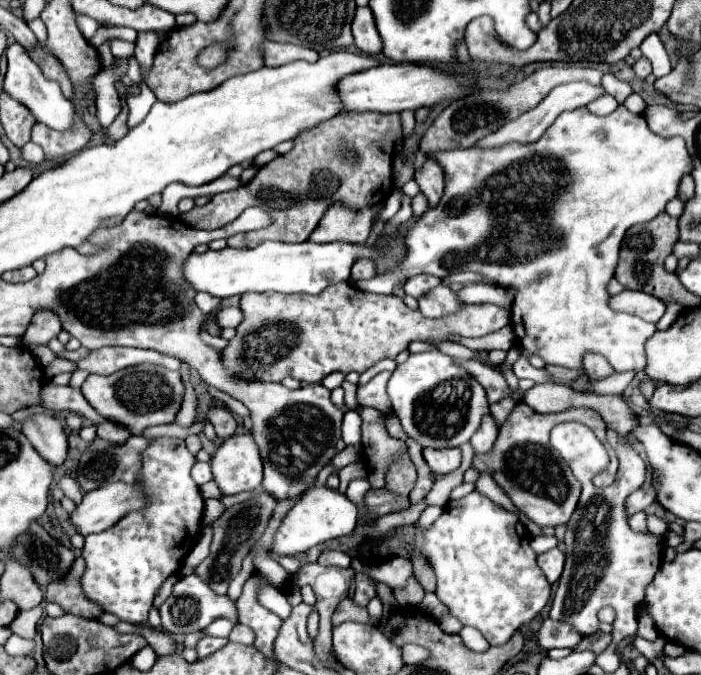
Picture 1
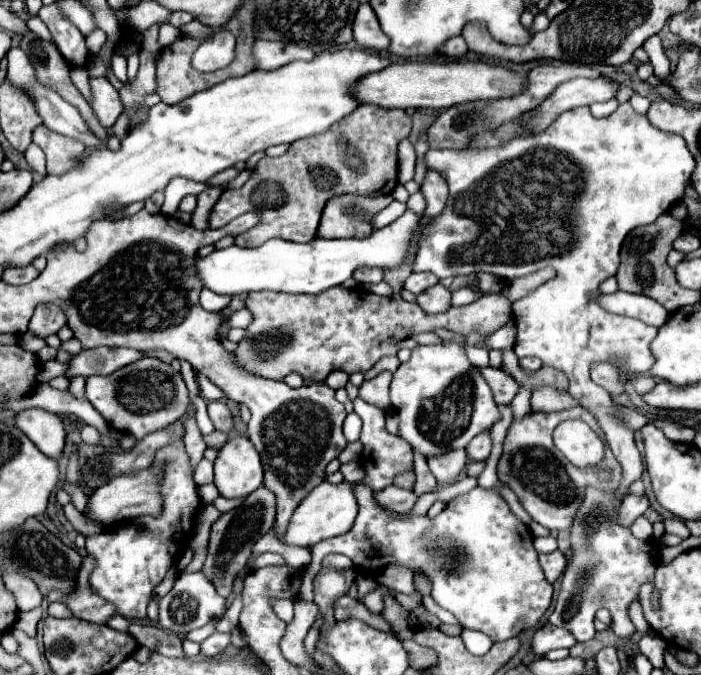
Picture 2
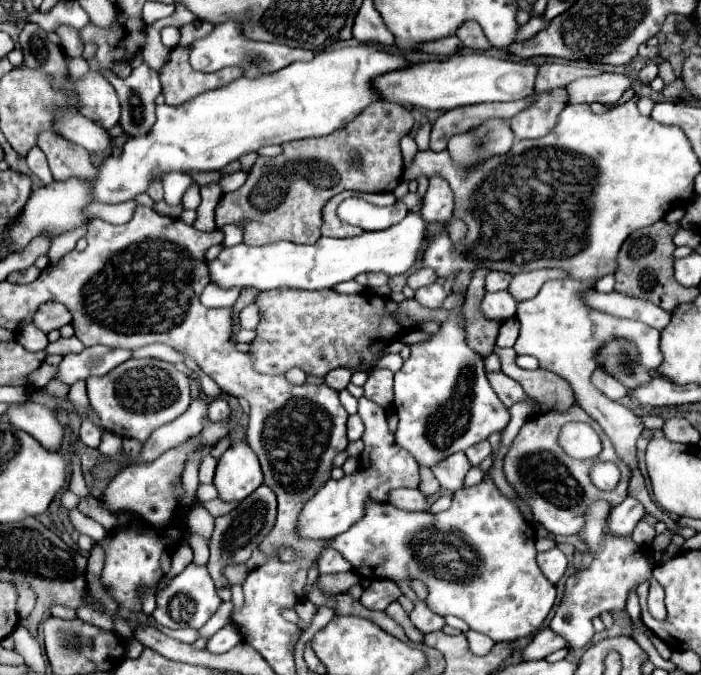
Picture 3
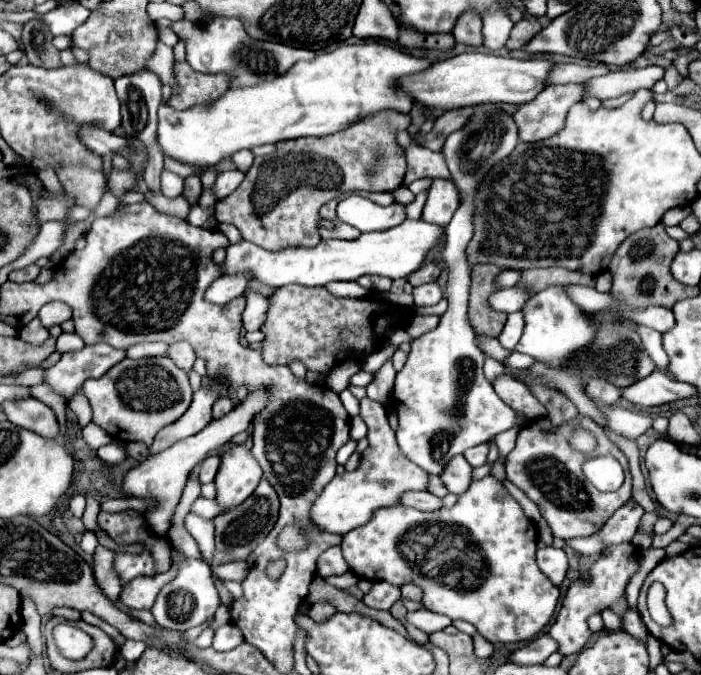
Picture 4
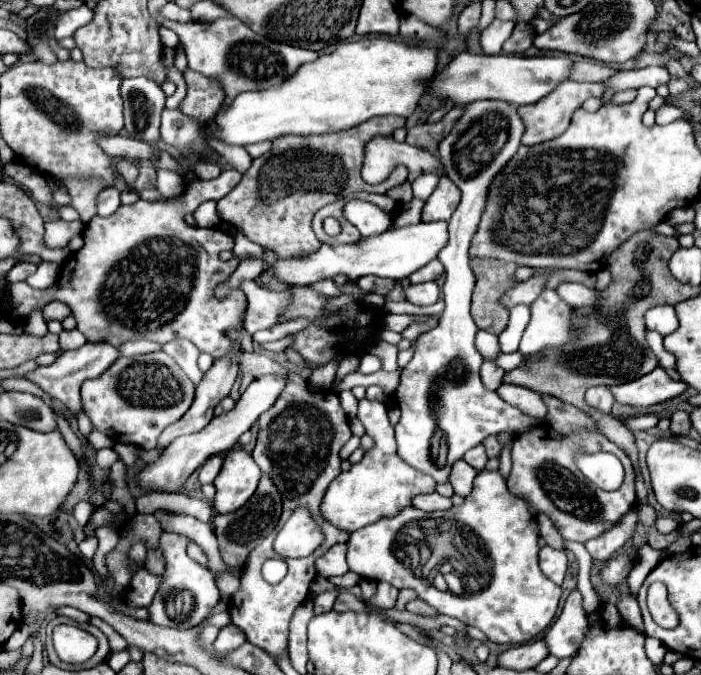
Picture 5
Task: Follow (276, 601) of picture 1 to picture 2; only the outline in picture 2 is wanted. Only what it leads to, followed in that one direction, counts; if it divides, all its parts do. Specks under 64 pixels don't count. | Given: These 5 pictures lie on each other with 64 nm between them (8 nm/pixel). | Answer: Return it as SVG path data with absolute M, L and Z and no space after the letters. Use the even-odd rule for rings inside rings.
M272 598L272 608L276 612L276 616L284 622L290 622L292 620L292 600L286 600L286 598Z

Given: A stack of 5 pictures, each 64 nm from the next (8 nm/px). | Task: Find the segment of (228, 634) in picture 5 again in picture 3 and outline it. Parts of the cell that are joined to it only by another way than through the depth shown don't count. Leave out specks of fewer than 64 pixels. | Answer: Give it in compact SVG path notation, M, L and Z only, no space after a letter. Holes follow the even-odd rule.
M224 626L222 630L218 630L206 644L206 650L212 654L222 654L228 652L230 648L234 648L236 644L242 642L242 636L238 632L236 626Z

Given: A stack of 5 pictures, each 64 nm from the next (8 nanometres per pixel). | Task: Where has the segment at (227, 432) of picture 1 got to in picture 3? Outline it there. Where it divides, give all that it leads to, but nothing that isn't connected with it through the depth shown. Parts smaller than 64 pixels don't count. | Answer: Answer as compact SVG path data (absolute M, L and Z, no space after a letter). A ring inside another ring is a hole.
M216 398L208 404L208 418L212 422L224 422L230 418L230 408L228 402L224 398Z

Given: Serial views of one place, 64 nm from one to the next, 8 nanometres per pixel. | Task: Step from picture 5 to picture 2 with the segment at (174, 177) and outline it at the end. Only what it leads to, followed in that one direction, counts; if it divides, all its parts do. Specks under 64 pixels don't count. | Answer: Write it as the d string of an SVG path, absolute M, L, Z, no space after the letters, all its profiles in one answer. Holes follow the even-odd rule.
M172 178L170 184L166 186L164 194L166 194L166 200L162 204L162 214L168 214L168 216L174 216L176 210L178 210L178 204L184 196L188 194L194 194L198 196L200 192L204 192L208 188L208 184L200 184L200 182L192 182L192 180L186 180L186 178Z

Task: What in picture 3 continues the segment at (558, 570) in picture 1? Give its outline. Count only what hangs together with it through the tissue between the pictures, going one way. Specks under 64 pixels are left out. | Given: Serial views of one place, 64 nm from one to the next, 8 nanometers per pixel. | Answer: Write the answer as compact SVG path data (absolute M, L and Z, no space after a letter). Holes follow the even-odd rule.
M558 548L538 554L538 566L552 584L556 584L562 578L562 574L566 572L566 564L568 564L568 560Z

